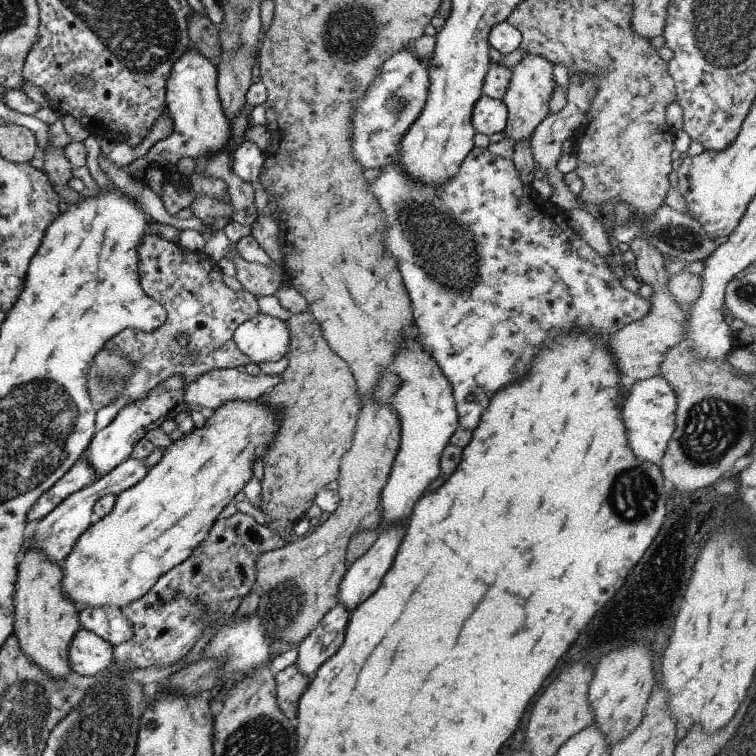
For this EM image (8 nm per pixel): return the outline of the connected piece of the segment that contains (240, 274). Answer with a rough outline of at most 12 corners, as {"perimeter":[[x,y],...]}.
{"perimeter":[[231,245],[225,259],[235,278],[255,296],[273,295],[285,278],[282,266],[250,263]]}

